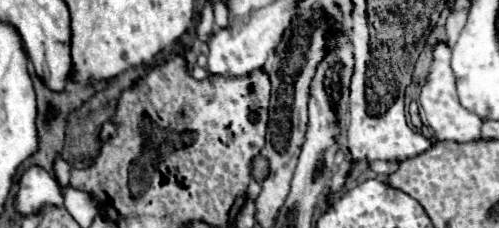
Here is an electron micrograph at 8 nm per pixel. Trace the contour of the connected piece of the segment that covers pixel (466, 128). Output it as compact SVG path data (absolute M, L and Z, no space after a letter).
M438 42L434 46L430 72L428 72L426 82L424 82L424 86L420 90L420 96L418 96L418 110L420 110L420 116L422 116L424 124L430 126L436 132L438 140L472 142L472 140L480 138L482 118L478 114L466 110L458 102L458 94L456 94L456 86L454 86L454 74L452 74L452 68L450 68L450 56L452 56L452 50L450 50L448 42Z

